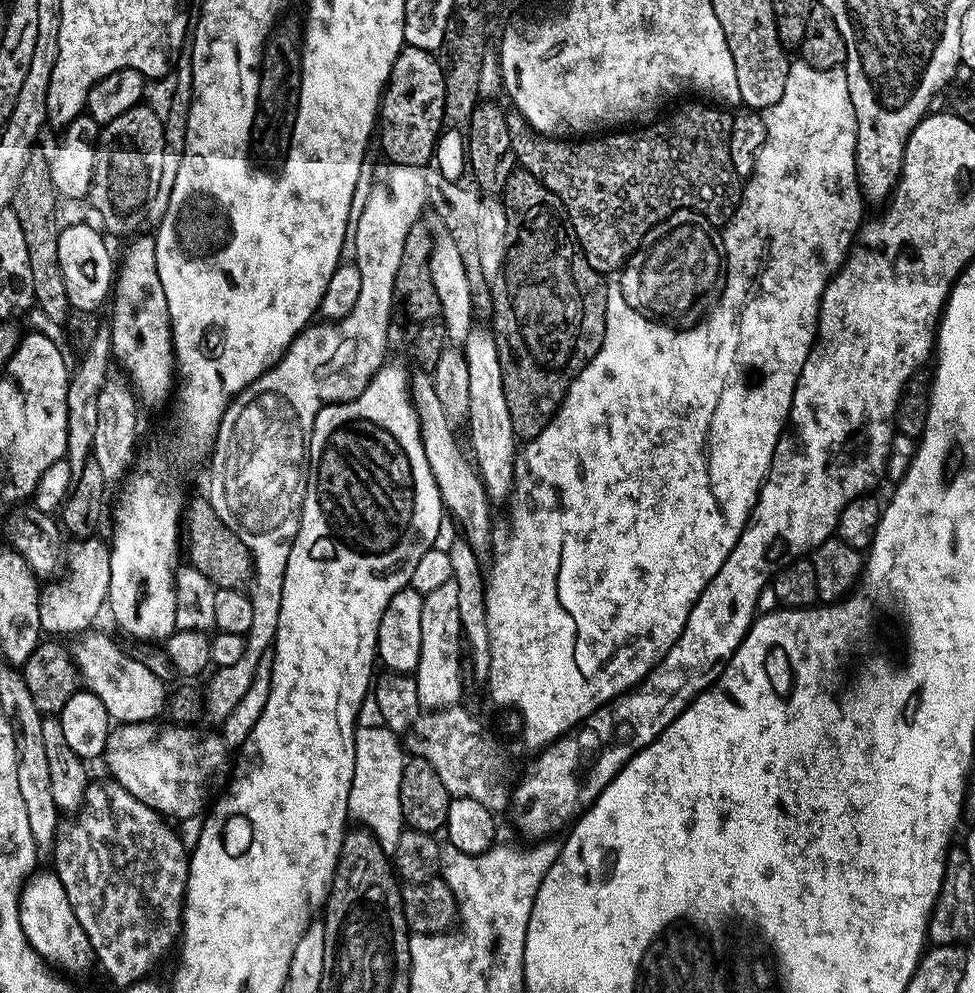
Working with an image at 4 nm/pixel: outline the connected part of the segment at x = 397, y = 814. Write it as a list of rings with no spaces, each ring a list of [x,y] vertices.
[[[383,726],[376,728],[357,727],[354,738],[354,778],[348,795],[348,814],[362,827],[368,828],[370,835],[376,839],[381,853],[391,854],[398,846],[398,838],[405,830],[402,818],[400,787],[402,770],[406,759],[405,749],[397,735]]]

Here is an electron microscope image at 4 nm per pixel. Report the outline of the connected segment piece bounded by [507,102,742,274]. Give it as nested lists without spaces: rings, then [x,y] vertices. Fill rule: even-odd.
[[[700,103],[704,104],[688,104],[678,109],[669,120],[661,124],[649,123],[643,130],[620,130],[615,134],[580,138],[575,142],[544,136],[531,128],[519,112],[512,110],[507,113],[515,163],[523,171],[534,174],[564,202],[572,233],[576,235],[586,262],[590,262],[595,272],[619,273],[656,225],[680,208],[701,212],[713,222],[727,222],[736,213],[742,195],[742,180],[736,175],[734,162],[730,162],[732,116],[711,103]]]

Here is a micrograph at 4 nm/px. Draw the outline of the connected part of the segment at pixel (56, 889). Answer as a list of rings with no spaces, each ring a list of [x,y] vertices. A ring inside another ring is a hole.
[[[33,871],[24,881],[24,889],[20,892],[22,930],[32,949],[44,959],[45,964],[55,966],[61,973],[84,972],[94,964],[90,938],[86,938],[86,930],[82,930],[70,906],[70,898],[66,898],[66,890],[55,871],[40,871]]]

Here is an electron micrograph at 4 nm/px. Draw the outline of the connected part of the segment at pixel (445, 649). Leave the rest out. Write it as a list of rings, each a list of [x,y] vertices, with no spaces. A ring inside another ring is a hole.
[[[452,579],[443,586],[438,586],[438,590],[430,590],[424,596],[422,650],[418,654],[418,666],[414,673],[421,709],[439,710],[461,703],[460,695],[464,692],[464,680],[460,677],[460,644],[462,648],[458,582]]]

